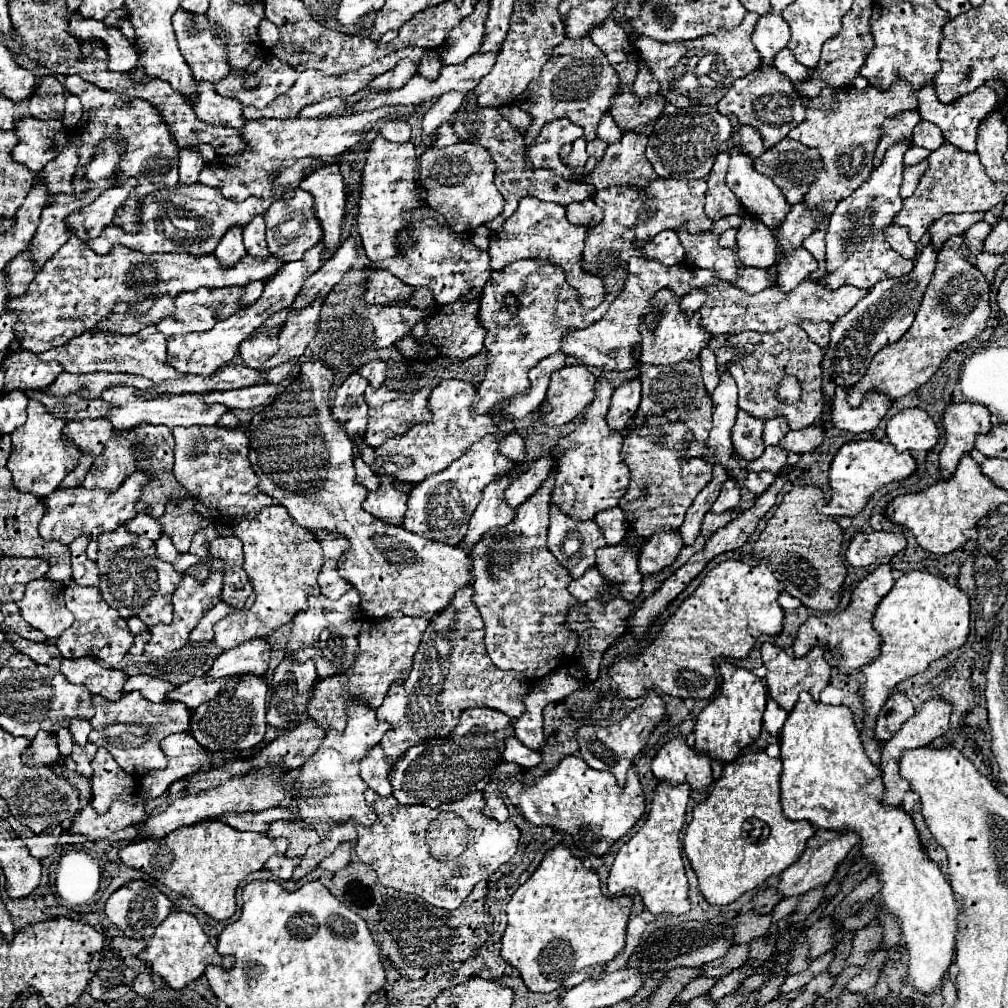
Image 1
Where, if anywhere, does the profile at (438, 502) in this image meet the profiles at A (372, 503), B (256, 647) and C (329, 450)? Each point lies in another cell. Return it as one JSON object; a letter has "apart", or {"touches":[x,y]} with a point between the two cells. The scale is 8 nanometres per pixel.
{"A":{"touches":[405,509]},"B":"apart","C":{"touches":[428,537]}}

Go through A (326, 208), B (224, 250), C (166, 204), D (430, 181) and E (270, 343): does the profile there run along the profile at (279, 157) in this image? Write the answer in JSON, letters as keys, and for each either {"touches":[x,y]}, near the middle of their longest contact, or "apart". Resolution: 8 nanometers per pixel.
{"A":{"touches":[324,163]},"B":"apart","C":{"touches":[230,198]},"D":"apart","E":"apart"}

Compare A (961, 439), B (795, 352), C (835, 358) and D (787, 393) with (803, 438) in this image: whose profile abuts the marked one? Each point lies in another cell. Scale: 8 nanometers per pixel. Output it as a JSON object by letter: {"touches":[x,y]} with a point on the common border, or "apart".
{"A":"apart","B":{"touches":[805,427]},"C":"apart","D":"apart"}

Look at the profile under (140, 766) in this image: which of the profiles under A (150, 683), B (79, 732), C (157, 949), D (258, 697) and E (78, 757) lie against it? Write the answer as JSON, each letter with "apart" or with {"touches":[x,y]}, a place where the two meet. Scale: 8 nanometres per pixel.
{"A":{"touches":[145,697]},"B":{"touches":[90,730]},"C":"apart","D":{"touches":[191,720]},"E":{"touches":[94,743]}}

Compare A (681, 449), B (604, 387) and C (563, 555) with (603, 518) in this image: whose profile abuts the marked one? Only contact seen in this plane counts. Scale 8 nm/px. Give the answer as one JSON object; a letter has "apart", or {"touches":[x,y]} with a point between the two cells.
{"A":{"touches":[624,514]},"B":{"touches":[603,509]},"C":{"touches":[601,530]}}

